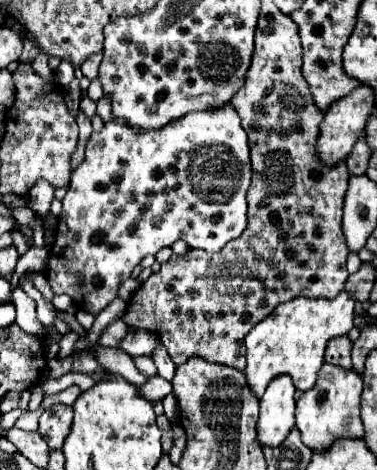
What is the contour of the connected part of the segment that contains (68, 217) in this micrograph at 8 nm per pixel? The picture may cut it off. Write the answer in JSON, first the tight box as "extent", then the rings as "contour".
{"extent":[45,105,251,315],"contour":[[[225,105],[225,109],[215,109],[215,111],[209,111],[209,113],[189,113],[185,119],[181,117],[181,121],[173,121],[173,123],[165,125],[165,129],[161,129],[161,133],[129,133],[129,129],[125,129],[125,125],[121,125],[121,121],[105,123],[103,131],[93,133],[91,139],[87,141],[85,161],[71,173],[71,189],[63,197],[63,211],[59,215],[57,237],[55,237],[55,243],[53,243],[51,251],[49,251],[47,269],[45,269],[51,289],[57,295],[65,293],[65,295],[73,297],[73,301],[77,303],[79,309],[83,309],[83,311],[87,311],[91,315],[97,315],[99,311],[103,311],[117,297],[117,289],[119,289],[121,281],[131,277],[133,267],[145,255],[155,255],[159,249],[173,245],[177,239],[183,239],[191,249],[203,249],[207,253],[219,251],[225,243],[239,237],[247,227],[245,193],[247,193],[249,183],[251,183],[251,161],[249,161],[247,135],[243,131],[241,123],[239,123],[237,111],[233,111],[231,105]]]}

